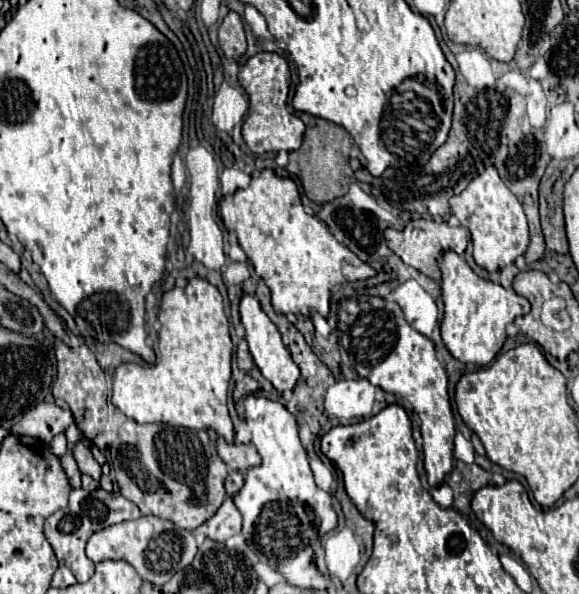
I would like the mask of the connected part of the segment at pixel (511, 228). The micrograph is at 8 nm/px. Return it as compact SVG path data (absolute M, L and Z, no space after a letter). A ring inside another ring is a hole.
M488 167L482 175L474 177L472 183L450 199L452 213L470 231L474 243L474 261L486 271L498 271L514 263L516 257L524 255L528 249L528 223L524 209L516 195L504 185L494 167Z

